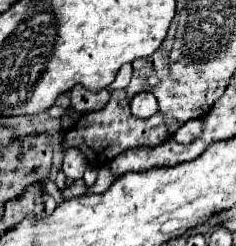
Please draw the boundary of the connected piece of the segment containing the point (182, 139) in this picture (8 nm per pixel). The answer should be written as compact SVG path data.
M191 119L191 121L187 121L183 127L179 127L175 131L173 139L179 141L179 143L189 145L189 143L193 143L201 135L201 129L203 129L203 119Z

